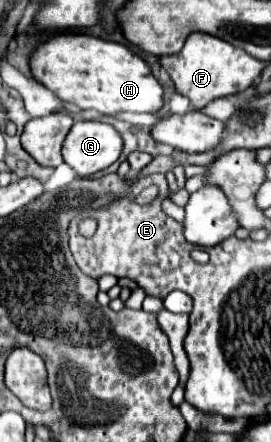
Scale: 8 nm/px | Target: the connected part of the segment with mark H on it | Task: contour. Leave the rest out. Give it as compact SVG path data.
M58 34L38 46L32 54L30 68L34 78L52 90L60 100L82 110L96 110L100 114L156 114L164 106L164 90L154 78L150 66L118 42L100 40L88 34Z

